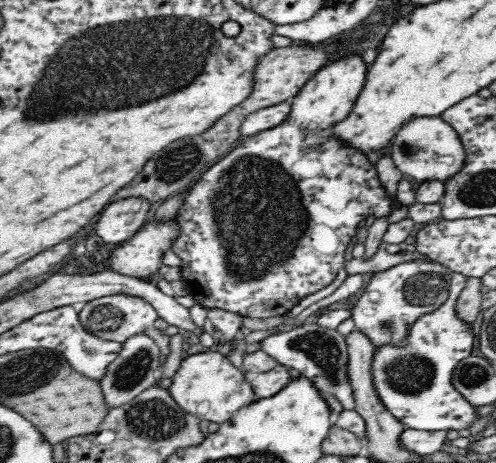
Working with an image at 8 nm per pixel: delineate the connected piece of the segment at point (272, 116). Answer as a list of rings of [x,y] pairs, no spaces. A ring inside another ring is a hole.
[[[290,101],[278,103],[276,106],[261,108],[249,114],[240,125],[239,133],[247,138],[260,132],[281,125],[290,112]]]

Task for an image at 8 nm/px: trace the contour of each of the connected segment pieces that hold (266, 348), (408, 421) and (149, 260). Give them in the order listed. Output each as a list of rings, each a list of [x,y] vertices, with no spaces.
[[[304,323],[288,332],[268,335],[259,342],[259,350],[273,358],[277,364],[299,370],[316,383],[322,394],[342,402],[344,410],[354,408],[354,396],[347,378],[347,346],[345,336],[335,330],[320,328],[317,324]]]
[[[452,271],[446,300],[434,310],[422,313],[404,333],[403,343],[386,343],[375,347],[370,363],[371,381],[376,396],[386,410],[406,428],[415,430],[462,430],[476,420],[474,406],[452,382],[458,362],[468,358],[474,348],[472,323],[464,321],[458,311],[458,296],[467,277]]]
[[[173,218],[166,224],[152,220],[147,227],[140,228],[132,238],[128,238],[123,246],[117,247],[107,268],[138,278],[156,273],[158,276],[158,268],[162,265],[160,252],[171,249],[175,234]]]

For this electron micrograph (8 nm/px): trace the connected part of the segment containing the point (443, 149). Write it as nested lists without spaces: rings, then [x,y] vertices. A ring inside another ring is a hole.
[[[416,117],[407,122],[391,140],[390,157],[406,175],[417,181],[445,180],[463,164],[464,149],[453,126],[440,117]]]

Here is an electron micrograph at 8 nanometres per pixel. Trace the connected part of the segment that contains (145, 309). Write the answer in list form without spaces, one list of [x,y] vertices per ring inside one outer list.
[[[127,294],[103,296],[83,303],[78,307],[78,313],[84,330],[95,337],[121,343],[130,340],[134,334],[144,333],[158,318],[157,310],[148,301]]]

